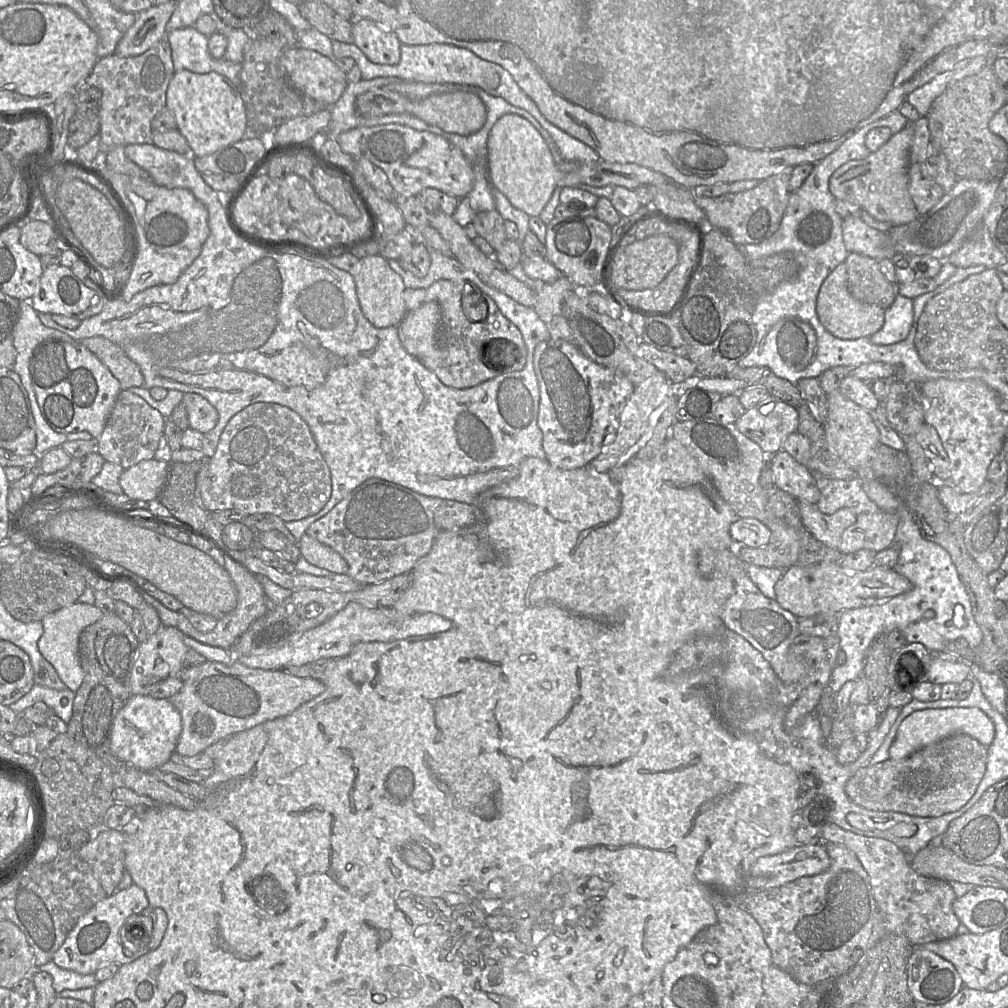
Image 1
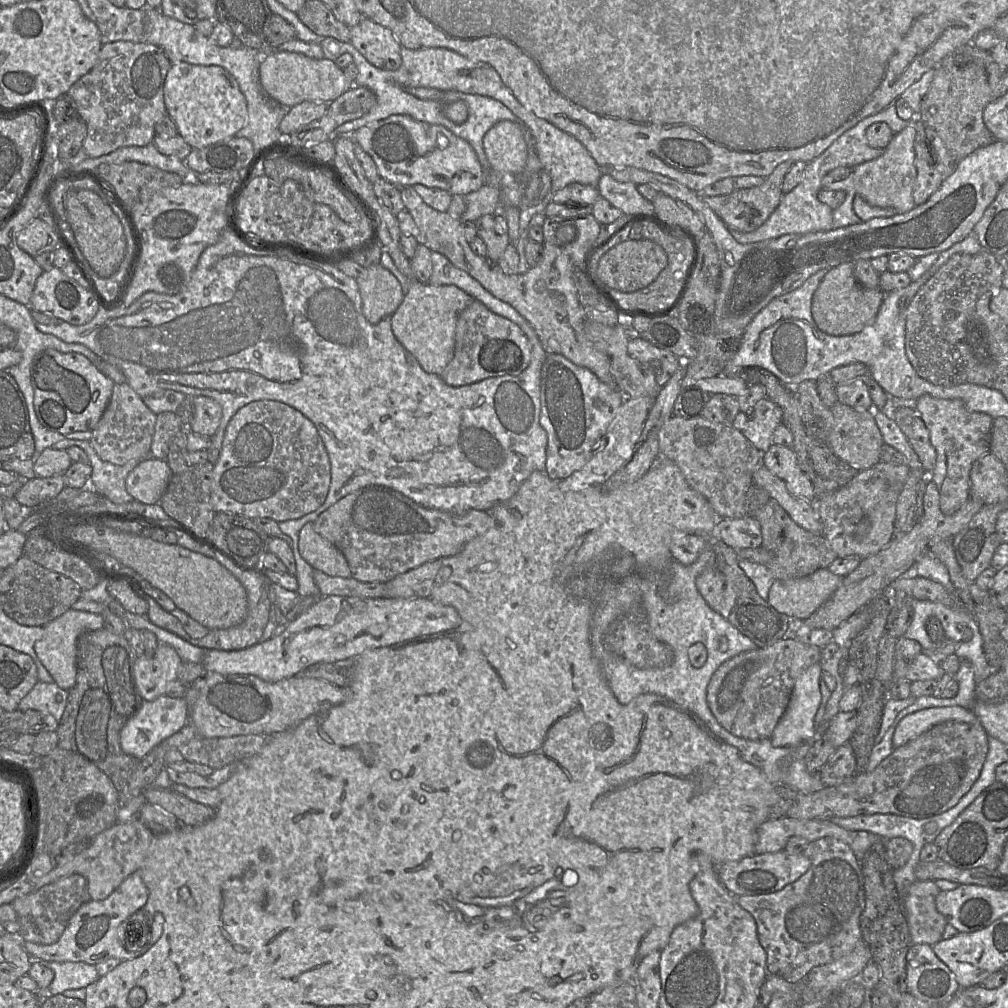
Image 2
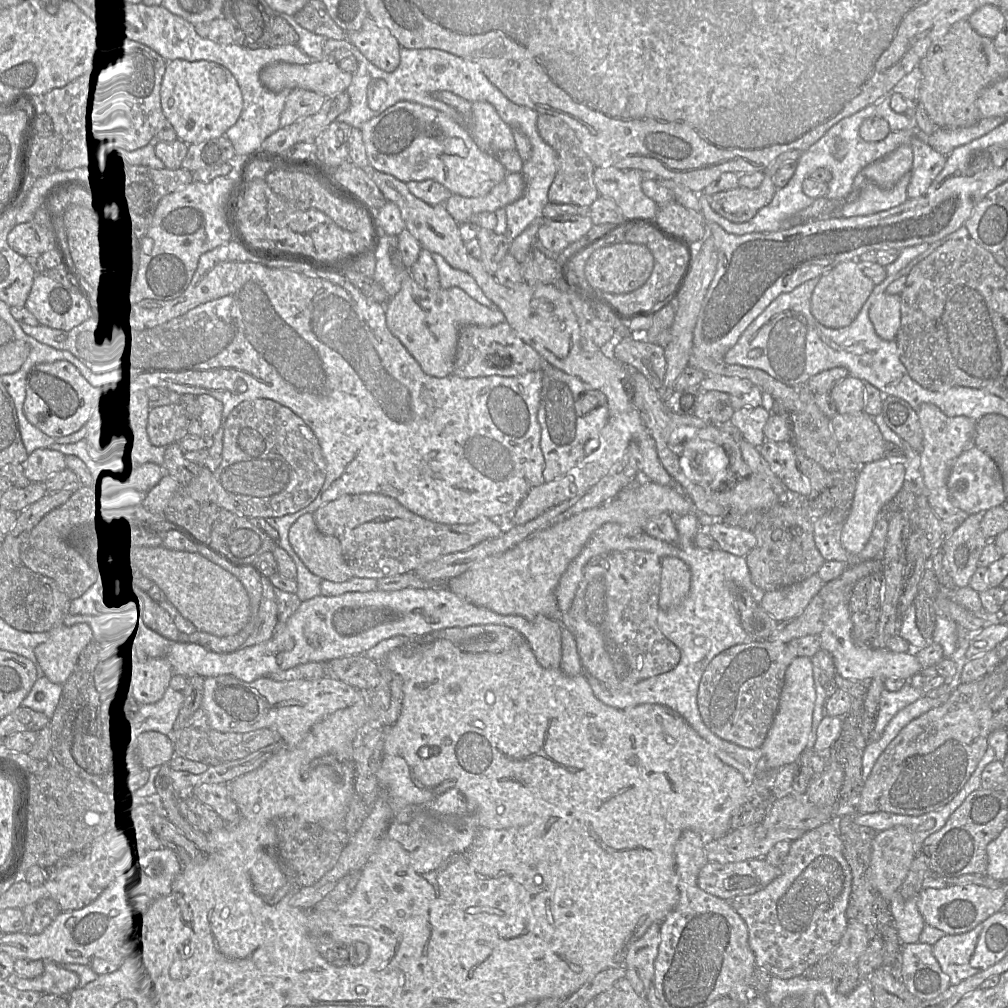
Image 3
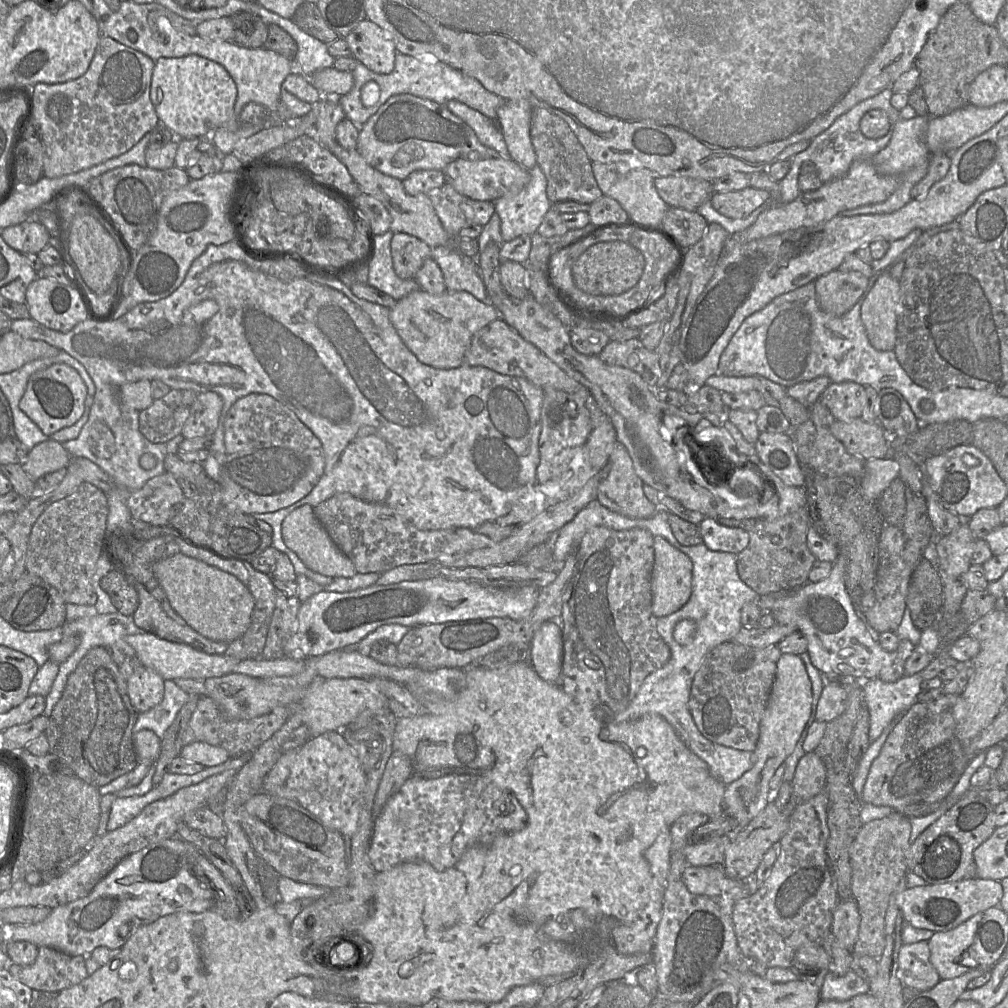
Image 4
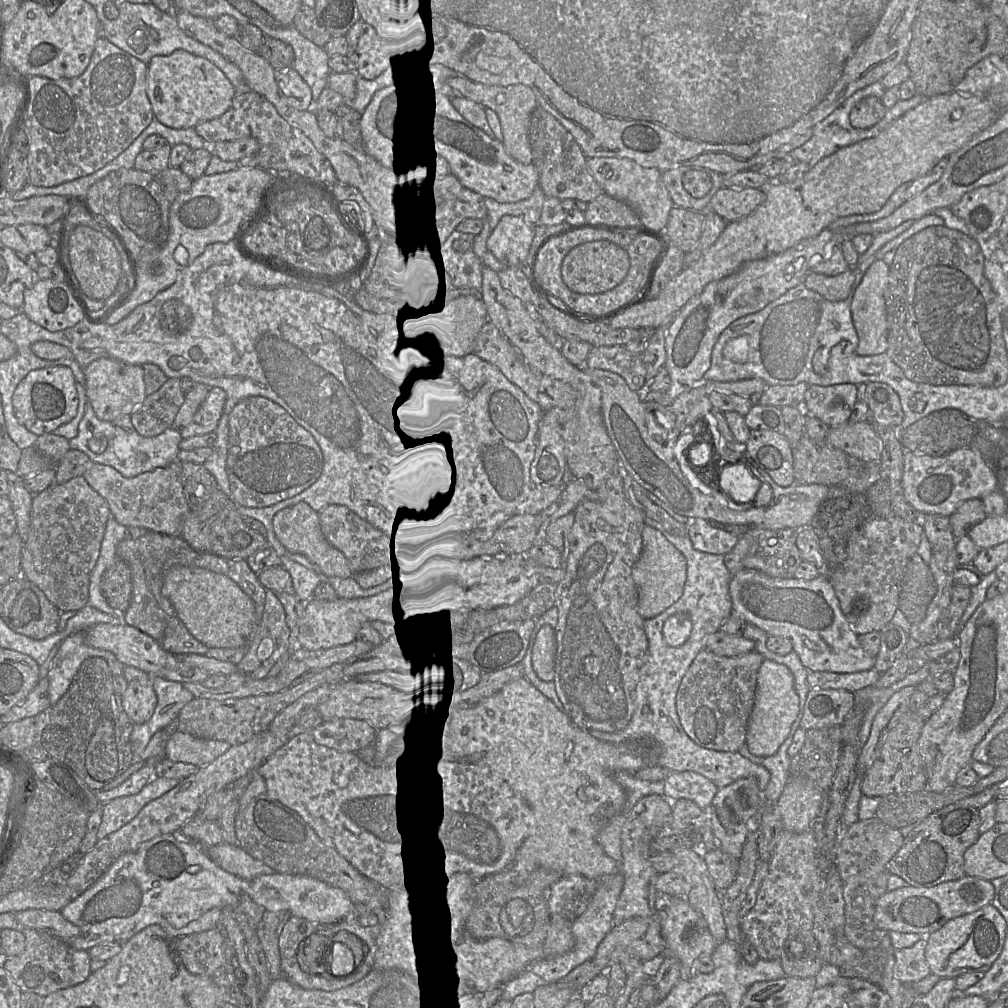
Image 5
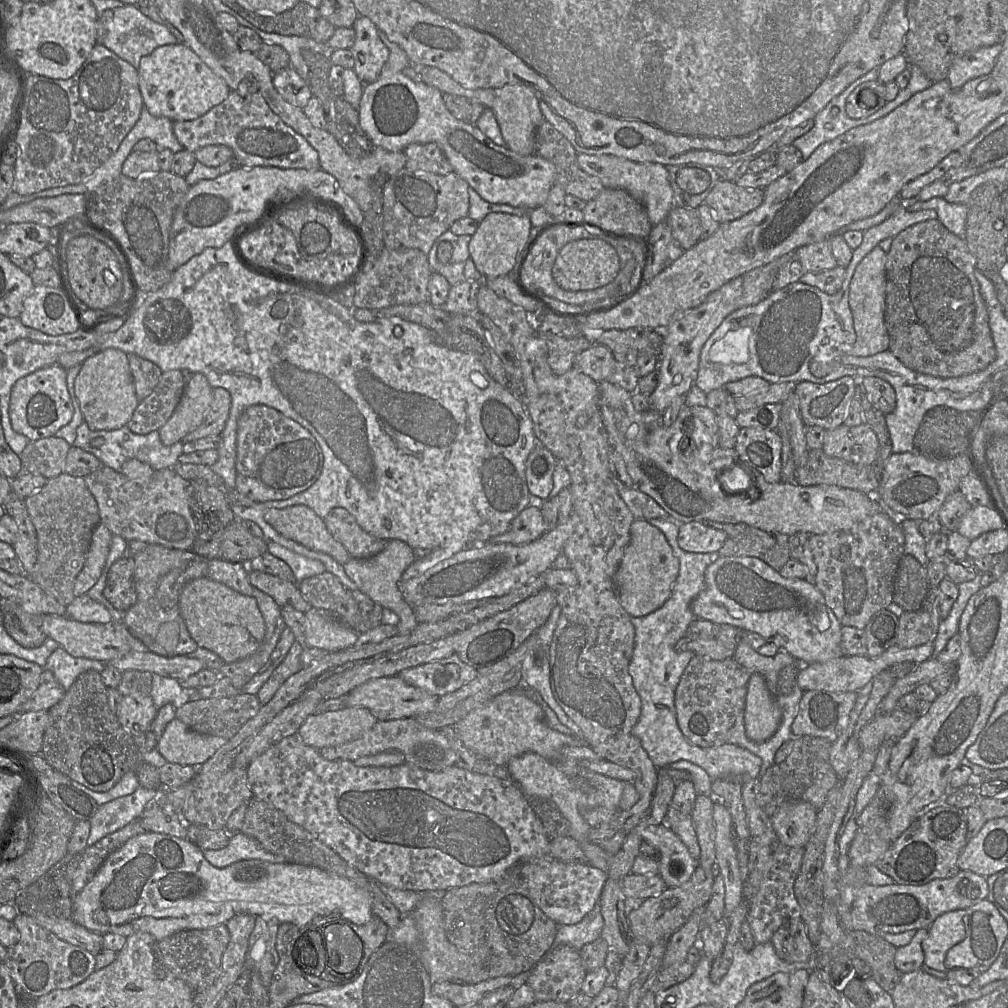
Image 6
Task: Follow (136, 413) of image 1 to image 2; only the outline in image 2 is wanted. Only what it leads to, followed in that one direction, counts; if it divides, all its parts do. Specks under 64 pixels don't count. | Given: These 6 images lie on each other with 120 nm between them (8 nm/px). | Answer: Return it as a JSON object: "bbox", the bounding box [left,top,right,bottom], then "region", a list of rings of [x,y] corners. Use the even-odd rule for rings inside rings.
{"bbox":[91,383,156,465],"region":[[[114,383],[107,407],[92,431],[91,446],[102,460],[115,465],[124,465],[131,460],[143,460],[151,455],[156,417],[127,383]]]}

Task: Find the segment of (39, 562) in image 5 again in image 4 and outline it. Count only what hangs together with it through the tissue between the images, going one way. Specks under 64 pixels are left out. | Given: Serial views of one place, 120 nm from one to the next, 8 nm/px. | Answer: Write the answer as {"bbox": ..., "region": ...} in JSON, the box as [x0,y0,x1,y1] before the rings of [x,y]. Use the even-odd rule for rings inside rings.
{"bbox":[26,482,107,606],"region":[[[82,482],[70,495],[49,505],[34,523],[27,544],[26,572],[42,578],[55,588],[66,604],[95,606],[97,595],[91,580],[101,555],[101,541],[106,530],[107,516],[106,493],[89,482]]]}

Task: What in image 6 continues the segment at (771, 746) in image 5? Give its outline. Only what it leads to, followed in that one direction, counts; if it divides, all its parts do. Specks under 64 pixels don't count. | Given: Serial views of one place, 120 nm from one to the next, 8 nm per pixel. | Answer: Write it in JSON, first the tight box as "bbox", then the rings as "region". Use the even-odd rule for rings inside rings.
{"bbox":[744,675,782,743],"region":[[[751,675],[748,682],[744,723],[747,737],[757,743],[770,739],[778,730],[782,711],[764,677]]]}

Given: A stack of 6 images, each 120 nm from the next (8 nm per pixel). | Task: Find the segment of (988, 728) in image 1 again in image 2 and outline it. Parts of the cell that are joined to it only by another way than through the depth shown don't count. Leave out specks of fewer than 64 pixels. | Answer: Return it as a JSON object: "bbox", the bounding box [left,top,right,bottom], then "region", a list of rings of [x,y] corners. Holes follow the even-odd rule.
{"bbox":[893,706,980,749],"region":[[[960,706],[924,709],[908,715],[899,723],[893,736],[894,749],[947,721],[980,723],[973,710]]]}

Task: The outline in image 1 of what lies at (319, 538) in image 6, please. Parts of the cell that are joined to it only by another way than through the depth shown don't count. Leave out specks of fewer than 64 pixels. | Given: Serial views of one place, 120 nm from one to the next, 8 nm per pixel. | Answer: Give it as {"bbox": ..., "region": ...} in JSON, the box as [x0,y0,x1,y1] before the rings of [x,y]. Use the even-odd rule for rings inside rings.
{"bbox":[298,533,348,574],"region":[[[304,533],[298,543],[301,555],[310,564],[329,570],[336,574],[347,574],[348,564],[345,559],[331,547]]]}

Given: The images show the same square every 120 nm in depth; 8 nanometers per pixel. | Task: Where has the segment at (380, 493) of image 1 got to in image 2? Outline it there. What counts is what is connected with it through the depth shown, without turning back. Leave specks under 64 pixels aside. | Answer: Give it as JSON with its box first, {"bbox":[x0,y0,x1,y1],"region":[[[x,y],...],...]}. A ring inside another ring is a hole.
{"bbox":[313,485,492,583],"region":[[[369,485],[338,500],[313,525],[344,554],[351,577],[360,582],[387,583],[426,562],[457,554],[467,542],[491,527],[492,517],[482,510],[456,515],[427,508],[390,487]]]}

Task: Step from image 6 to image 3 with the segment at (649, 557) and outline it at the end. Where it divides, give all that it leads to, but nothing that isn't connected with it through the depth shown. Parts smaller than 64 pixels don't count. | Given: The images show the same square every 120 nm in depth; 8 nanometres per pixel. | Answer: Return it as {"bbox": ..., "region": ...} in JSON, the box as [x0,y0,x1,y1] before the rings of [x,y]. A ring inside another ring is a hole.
{"bbox":[659,556,691,610],"region":[[[667,556],[661,559],[659,607],[669,610],[679,606],[689,594],[691,571],[680,558]]]}

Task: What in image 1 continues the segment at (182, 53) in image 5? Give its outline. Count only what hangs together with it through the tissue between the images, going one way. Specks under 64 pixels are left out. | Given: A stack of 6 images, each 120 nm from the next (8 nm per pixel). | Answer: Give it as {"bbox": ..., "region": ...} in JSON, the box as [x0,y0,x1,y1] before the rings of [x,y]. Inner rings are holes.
{"bbox":[166,70,247,157],"region":[[[189,70],[175,72],[166,91],[166,108],[173,113],[177,129],[186,138],[191,148],[190,155],[193,157],[212,154],[244,138],[247,117],[240,86],[235,86],[231,80],[217,72],[205,74],[197,74]]]}

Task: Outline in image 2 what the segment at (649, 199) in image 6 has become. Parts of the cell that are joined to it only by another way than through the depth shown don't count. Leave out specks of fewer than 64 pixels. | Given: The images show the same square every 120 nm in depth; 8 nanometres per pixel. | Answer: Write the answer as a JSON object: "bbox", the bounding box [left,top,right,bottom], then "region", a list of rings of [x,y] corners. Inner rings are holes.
{"bbox":[597,172,653,216],"region":[[[606,172],[600,176],[597,189],[601,197],[623,214],[630,216],[653,210],[652,203],[639,194],[636,184],[619,182]]]}

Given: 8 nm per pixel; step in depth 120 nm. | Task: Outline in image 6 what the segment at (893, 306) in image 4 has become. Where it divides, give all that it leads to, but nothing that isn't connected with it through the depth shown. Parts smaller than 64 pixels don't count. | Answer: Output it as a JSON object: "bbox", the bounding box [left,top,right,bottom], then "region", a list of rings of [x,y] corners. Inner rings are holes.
{"bbox":[848,246,889,356],"region":[[[876,246],[860,261],[851,279],[848,301],[856,334],[851,350],[854,356],[871,356],[889,347],[889,337],[884,322],[886,261],[886,253]]]}

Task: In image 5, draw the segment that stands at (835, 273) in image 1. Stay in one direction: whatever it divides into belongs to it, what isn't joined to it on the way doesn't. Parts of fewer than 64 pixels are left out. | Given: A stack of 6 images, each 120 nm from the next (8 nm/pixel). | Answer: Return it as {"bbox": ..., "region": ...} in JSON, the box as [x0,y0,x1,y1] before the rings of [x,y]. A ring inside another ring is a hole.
{"bbox":[803,269,855,302],"region":[[[849,269],[835,276],[811,272],[806,276],[803,284],[825,299],[836,302],[844,300],[849,296],[854,282],[855,274],[853,269]]]}

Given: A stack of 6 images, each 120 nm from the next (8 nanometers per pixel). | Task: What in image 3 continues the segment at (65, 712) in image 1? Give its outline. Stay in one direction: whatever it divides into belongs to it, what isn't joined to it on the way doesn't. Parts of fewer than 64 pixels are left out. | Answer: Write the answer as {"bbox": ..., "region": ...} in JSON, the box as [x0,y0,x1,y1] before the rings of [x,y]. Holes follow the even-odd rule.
{"bbox":[21,676,62,717],"region":[[[46,676],[37,678],[21,705],[52,717],[62,693],[62,685],[51,682]]]}

